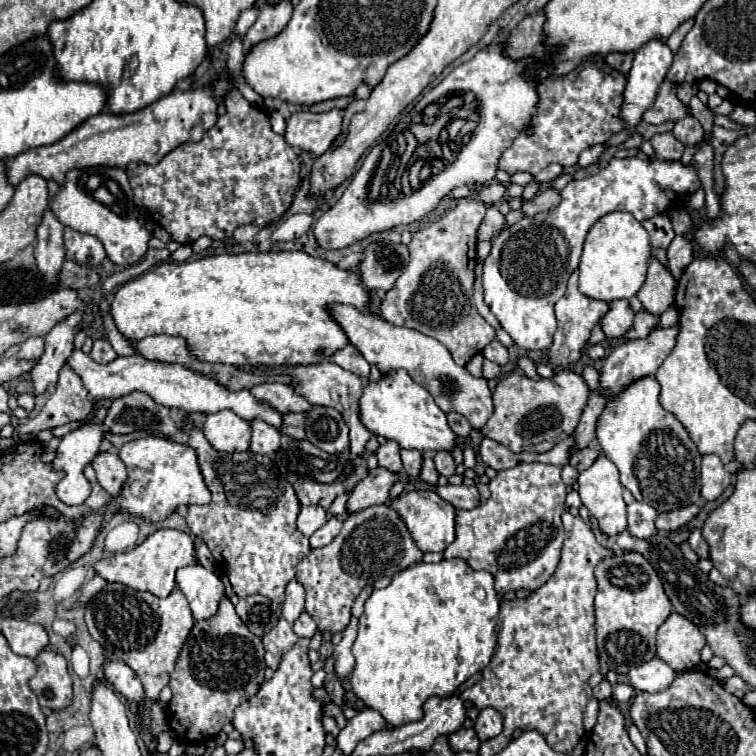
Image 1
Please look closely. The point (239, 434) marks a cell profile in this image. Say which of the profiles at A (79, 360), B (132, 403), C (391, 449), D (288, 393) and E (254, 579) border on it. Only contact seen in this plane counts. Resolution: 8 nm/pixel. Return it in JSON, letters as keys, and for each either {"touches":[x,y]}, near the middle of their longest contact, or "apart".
{"A":{"touches":[232,412]},"B":"apart","C":"apart","D":"apart","E":{"touches":[218,449]}}

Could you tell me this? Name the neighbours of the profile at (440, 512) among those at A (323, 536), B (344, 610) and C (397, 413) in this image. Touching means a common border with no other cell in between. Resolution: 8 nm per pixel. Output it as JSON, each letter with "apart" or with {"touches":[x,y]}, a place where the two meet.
{"A":"apart","B":{"touches":[406,528]},"C":"apart"}

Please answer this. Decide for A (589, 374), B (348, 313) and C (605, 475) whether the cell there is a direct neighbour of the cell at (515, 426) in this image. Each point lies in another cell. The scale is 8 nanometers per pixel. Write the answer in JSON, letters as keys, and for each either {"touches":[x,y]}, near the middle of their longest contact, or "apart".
{"A":{"touches":[585,382]},"B":{"touches":[493,407]},"C":"apart"}

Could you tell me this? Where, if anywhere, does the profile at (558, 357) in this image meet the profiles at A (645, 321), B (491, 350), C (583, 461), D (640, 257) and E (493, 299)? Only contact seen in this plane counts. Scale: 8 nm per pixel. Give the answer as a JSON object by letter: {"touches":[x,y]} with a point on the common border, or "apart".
{"A":"apart","B":"apart","C":"apart","D":{"touches":[588,296]},"E":{"touches":[555,312]}}

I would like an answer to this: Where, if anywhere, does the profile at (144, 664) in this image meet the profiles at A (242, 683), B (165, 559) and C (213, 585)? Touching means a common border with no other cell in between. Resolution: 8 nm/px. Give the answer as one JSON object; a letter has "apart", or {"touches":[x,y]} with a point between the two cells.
{"A":{"touches":[180,651]},"B":{"touches":[140,590]},"C":{"touches":[187,602]}}

